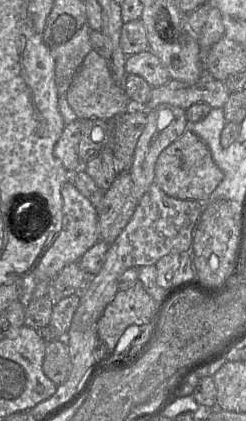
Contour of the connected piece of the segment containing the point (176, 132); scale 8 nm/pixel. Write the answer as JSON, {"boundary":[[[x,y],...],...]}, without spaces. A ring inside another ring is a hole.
{"boundary":[[[169,104],[159,105],[147,113],[147,124],[135,147],[130,175],[133,184],[133,195],[139,203],[148,192],[155,179],[155,165],[160,153],[176,141],[186,131],[188,120],[186,110]]]}

